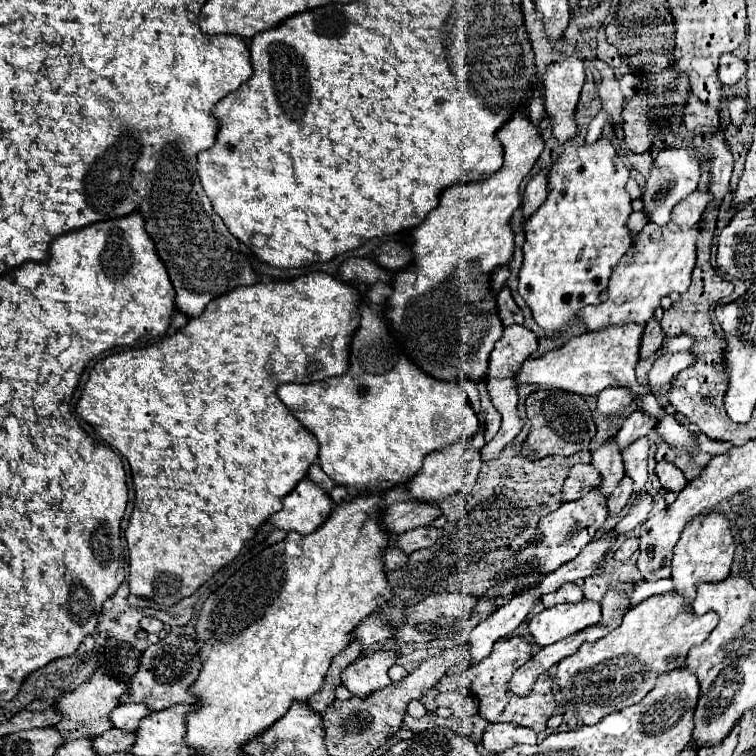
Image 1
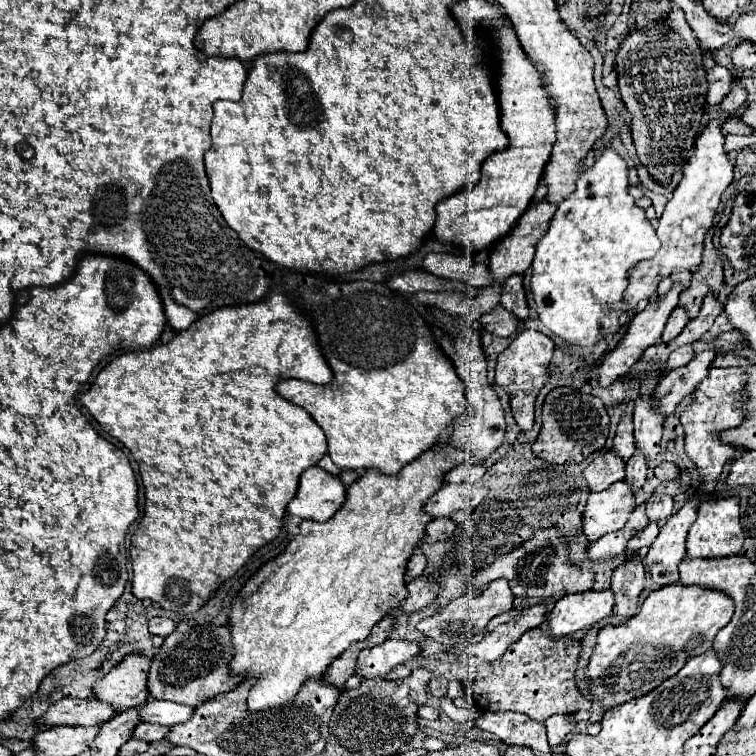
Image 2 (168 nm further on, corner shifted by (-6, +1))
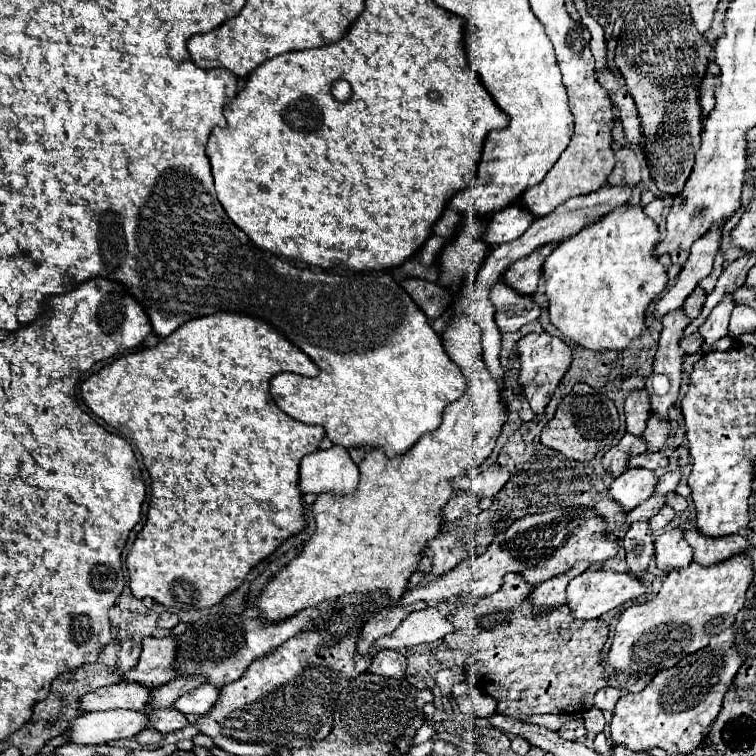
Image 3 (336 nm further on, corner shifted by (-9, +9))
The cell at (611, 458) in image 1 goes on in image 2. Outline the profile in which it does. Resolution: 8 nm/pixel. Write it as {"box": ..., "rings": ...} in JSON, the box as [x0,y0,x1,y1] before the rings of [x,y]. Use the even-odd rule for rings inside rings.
{"box":[612,416,634,462],"rings":[[[624,416],[618,424],[616,436],[614,436],[614,444],[612,444],[612,452],[616,456],[620,456],[624,462],[630,460],[630,456],[634,454],[634,436],[632,436],[632,416]]]}

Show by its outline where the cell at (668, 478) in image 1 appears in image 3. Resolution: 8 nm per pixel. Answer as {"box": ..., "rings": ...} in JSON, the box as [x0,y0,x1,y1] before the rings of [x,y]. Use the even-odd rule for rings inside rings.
{"box":[627,452,669,470],"rings":[[[645,452],[645,454],[639,454],[639,456],[631,458],[627,466],[629,468],[643,466],[643,468],[651,468],[651,470],[663,470],[667,464],[669,464],[669,460],[661,452]]]}

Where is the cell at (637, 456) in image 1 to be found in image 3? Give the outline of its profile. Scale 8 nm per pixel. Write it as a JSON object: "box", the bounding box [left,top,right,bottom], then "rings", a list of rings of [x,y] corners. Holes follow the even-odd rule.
{"box":[645,308,691,420],"rings":[[[677,308],[673,310],[671,314],[665,314],[661,318],[663,322],[663,332],[661,332],[661,338],[659,338],[659,350],[655,354],[655,362],[653,362],[653,374],[647,378],[645,382],[645,390],[649,392],[651,396],[651,406],[653,406],[653,412],[659,414],[663,420],[667,420],[667,410],[675,404],[677,396],[679,396],[679,386],[681,386],[681,374],[683,374],[683,356],[685,352],[681,350],[679,346],[679,340],[681,340],[681,334],[683,330],[691,324],[691,320],[685,316],[683,308]]]}

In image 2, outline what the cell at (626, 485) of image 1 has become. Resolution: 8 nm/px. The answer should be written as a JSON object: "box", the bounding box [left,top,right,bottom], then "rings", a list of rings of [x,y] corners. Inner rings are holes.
{"box":[626,452,648,490],"rings":[[[634,452],[634,456],[626,462],[626,482],[632,484],[632,490],[640,490],[642,484],[646,482],[646,474],[648,474],[648,466],[646,460],[642,458],[642,452]]]}

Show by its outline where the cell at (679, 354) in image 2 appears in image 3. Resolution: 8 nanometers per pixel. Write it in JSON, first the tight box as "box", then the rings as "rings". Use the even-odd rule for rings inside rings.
{"box":[681,332,703,354],"rings":[[[693,332],[693,334],[681,338],[681,348],[683,348],[687,354],[697,352],[697,350],[701,348],[701,344],[703,344],[703,336],[701,336],[699,332]]]}

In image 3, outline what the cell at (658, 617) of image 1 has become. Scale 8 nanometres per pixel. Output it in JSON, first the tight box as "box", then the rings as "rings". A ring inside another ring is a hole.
{"box":[609,554,753,674],"rings":[[[739,554],[707,568],[691,562],[687,568],[673,570],[653,600],[633,604],[621,614],[609,652],[609,664],[617,670],[647,674],[675,666],[687,654],[705,648],[711,636],[727,630],[735,622],[751,582],[753,560],[749,554]]]}

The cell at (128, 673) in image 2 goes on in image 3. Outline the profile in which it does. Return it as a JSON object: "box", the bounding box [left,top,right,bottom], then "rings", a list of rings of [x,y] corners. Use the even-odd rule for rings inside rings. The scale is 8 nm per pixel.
{"box":[123,636,177,686],"rings":[[[173,636],[165,638],[143,638],[143,652],[139,664],[129,670],[123,678],[127,682],[139,682],[143,686],[163,686],[177,678],[175,670],[177,640]]]}

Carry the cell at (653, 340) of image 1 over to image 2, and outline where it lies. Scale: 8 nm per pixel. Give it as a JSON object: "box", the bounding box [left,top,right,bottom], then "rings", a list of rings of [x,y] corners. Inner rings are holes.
{"box":[662,308,688,342],"rings":[[[674,308],[672,314],[670,314],[670,318],[668,318],[668,322],[666,322],[666,328],[664,328],[664,334],[662,334],[662,342],[674,340],[682,332],[682,328],[686,326],[686,322],[688,322],[686,312],[682,308]]]}

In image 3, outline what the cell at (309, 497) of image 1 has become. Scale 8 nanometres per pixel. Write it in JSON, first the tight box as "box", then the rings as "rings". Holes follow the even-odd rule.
{"box":[299,446,359,494],"rings":[[[341,446],[317,450],[301,460],[299,488],[303,494],[351,494],[359,482],[359,468]]]}

